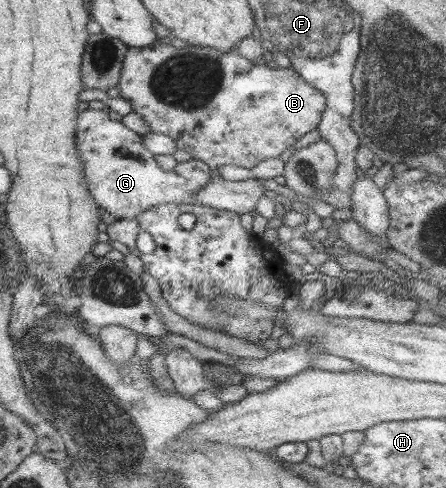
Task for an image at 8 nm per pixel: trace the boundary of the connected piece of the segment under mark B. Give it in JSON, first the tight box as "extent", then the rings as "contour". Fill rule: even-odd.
{"extent":[117,42,326,172],"contour":[[[156,42],[148,47],[128,48],[124,63],[121,69],[121,75],[117,87],[120,88],[119,96],[130,101],[132,111],[142,115],[144,121],[150,125],[151,133],[160,133],[170,137],[175,142],[178,150],[186,151],[193,159],[204,161],[212,172],[216,172],[224,165],[234,165],[236,167],[253,169],[256,165],[271,158],[279,158],[287,149],[290,149],[304,137],[308,132],[319,127],[322,115],[326,109],[326,98],[321,91],[312,87],[304,81],[292,67],[290,68],[270,68],[269,66],[258,65],[246,57],[240,55],[236,49],[231,51],[216,51],[212,47],[196,46],[186,44],[182,48],[174,47],[172,44]]]}

